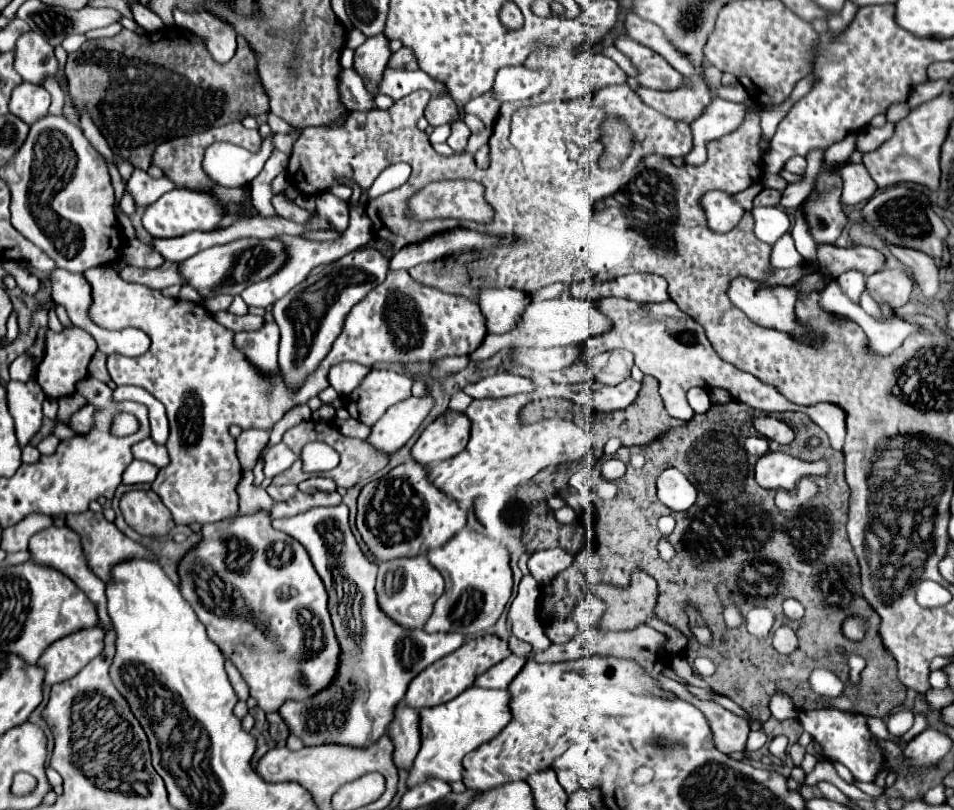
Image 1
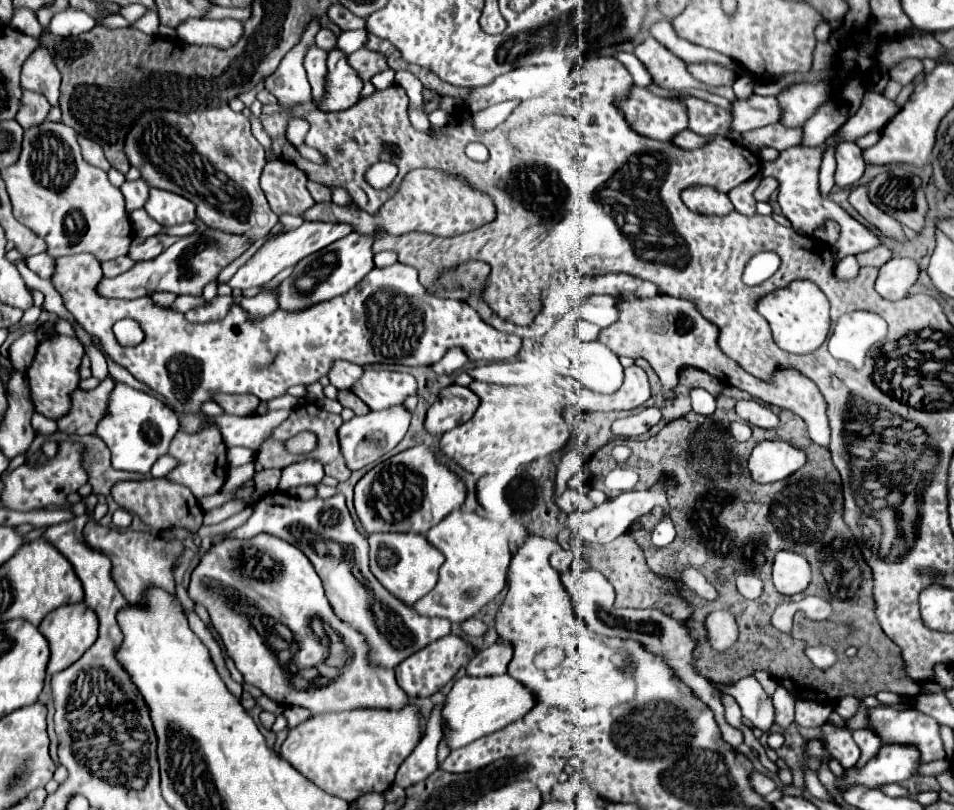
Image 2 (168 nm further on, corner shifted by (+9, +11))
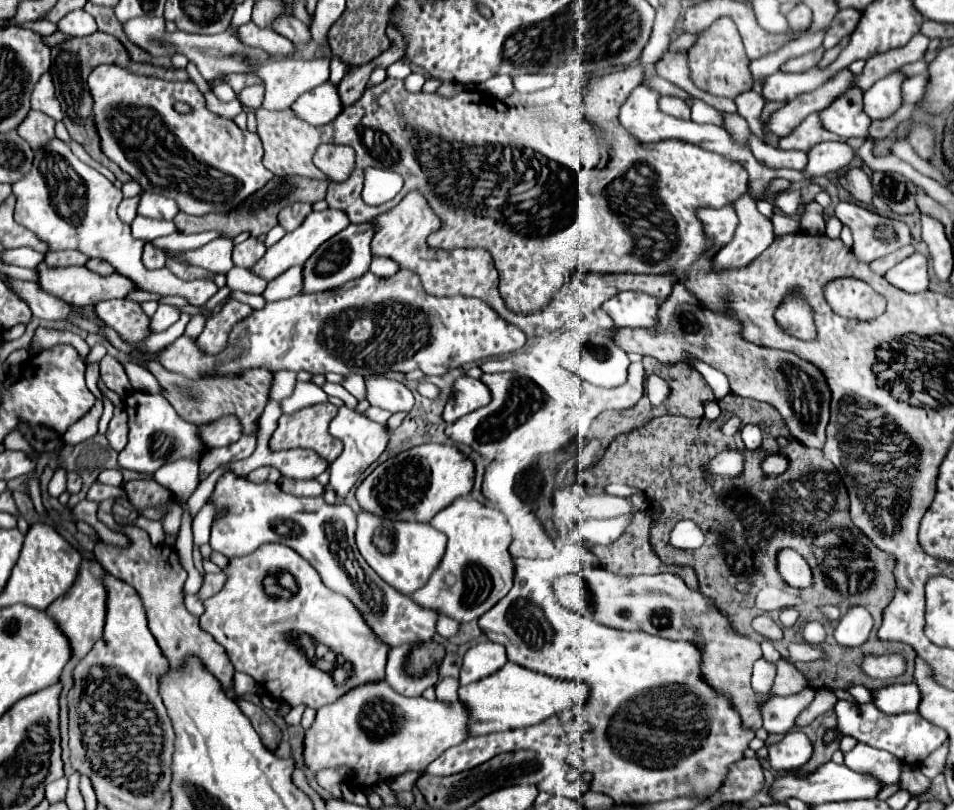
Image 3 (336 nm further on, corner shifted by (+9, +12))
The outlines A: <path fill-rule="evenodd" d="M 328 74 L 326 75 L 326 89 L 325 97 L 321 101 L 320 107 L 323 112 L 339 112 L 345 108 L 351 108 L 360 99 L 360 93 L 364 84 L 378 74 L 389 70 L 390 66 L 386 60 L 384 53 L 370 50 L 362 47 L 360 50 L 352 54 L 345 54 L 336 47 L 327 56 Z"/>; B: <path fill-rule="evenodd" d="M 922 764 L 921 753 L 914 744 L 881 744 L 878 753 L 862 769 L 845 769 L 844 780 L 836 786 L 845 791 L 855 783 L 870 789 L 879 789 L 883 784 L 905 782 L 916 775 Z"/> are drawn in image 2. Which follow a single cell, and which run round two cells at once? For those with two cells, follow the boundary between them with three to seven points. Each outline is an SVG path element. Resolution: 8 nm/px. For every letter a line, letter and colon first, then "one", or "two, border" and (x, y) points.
A: two, border (349, 55), (348, 62), (356, 70), (364, 83)
B: one

